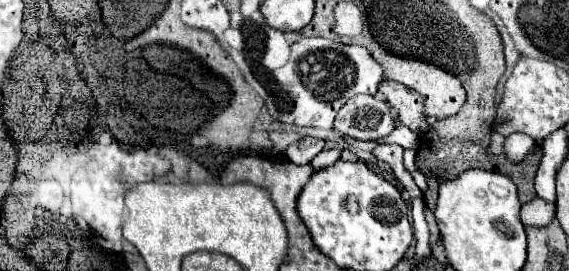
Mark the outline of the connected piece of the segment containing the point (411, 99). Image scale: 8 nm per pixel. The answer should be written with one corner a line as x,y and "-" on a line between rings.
382,80
378,92
382,92
388,104
400,114
404,126
408,126
416,134
424,134
428,130
428,124
424,120
424,98
394,80

